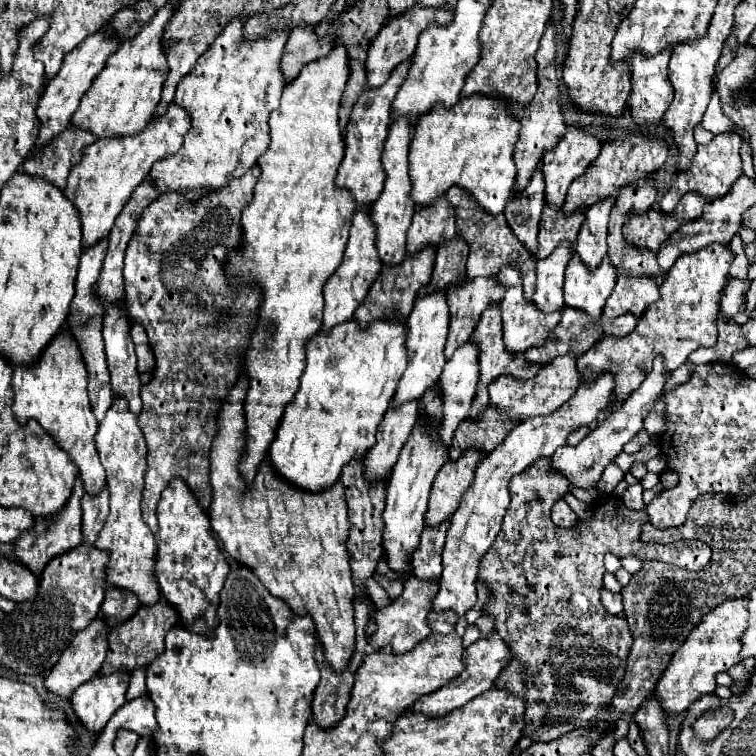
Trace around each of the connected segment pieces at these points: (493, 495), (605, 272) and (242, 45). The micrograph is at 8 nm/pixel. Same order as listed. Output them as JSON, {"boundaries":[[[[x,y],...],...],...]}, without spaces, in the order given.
{"boundaries":[[[[607,370],[595,376],[595,380],[581,380],[577,392],[559,410],[547,416],[531,416],[527,420],[521,420],[521,424],[515,430],[511,430],[511,434],[507,434],[507,438],[491,454],[485,454],[479,460],[475,468],[475,480],[463,494],[463,500],[457,512],[453,514],[451,528],[447,530],[447,540],[443,548],[443,574],[439,580],[439,592],[433,598],[433,612],[453,610],[457,616],[465,616],[467,610],[475,606],[477,602],[475,582],[479,562],[493,544],[497,532],[501,530],[501,522],[509,506],[507,484],[511,476],[523,472],[537,458],[551,456],[559,446],[565,444],[569,432],[573,432],[577,426],[589,426],[597,422],[599,416],[607,410],[613,390],[615,376]]],[[[575,254],[565,270],[565,304],[585,310],[593,322],[597,322],[615,282],[617,268],[611,264],[609,256],[605,256],[595,270],[589,270],[587,264]]],[[[231,18],[203,58],[199,58],[195,70],[191,70],[191,74],[187,74],[177,86],[175,102],[191,112],[191,128],[185,134],[183,146],[175,154],[155,162],[149,172],[161,192],[177,190],[193,200],[199,192],[215,190],[225,186],[231,178],[243,176],[243,172],[247,172],[269,146],[269,114],[279,106],[279,98],[287,86],[287,78],[281,70],[281,56],[289,38],[289,28],[273,30],[259,40],[243,40],[243,24],[243,18]]]]}

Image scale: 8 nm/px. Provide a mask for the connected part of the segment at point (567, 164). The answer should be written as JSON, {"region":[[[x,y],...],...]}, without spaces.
{"region":[[[571,126],[555,144],[553,150],[547,150],[543,154],[541,160],[541,170],[545,176],[545,198],[549,204],[553,206],[561,206],[563,198],[567,194],[567,186],[573,182],[573,178],[577,178],[579,174],[583,174],[585,166],[589,166],[589,162],[593,162],[599,156],[601,150],[601,140],[591,134],[585,126]]]}

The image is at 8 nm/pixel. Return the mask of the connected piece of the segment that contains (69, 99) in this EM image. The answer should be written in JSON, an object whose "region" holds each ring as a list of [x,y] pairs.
{"region":[[[103,28],[103,30],[95,32],[93,36],[85,38],[79,46],[75,46],[75,50],[71,50],[63,58],[61,70],[55,74],[55,78],[51,78],[51,82],[47,84],[47,88],[43,92],[43,98],[39,100],[39,106],[37,106],[37,114],[39,114],[39,120],[41,120],[41,130],[39,130],[39,138],[37,138],[37,144],[35,144],[33,152],[39,150],[41,146],[49,144],[49,140],[53,136],[57,136],[63,128],[69,126],[71,116],[79,108],[79,102],[81,102],[83,94],[89,90],[93,78],[103,70],[105,60],[111,54],[117,52],[119,44],[121,44],[121,40],[119,40],[117,32],[113,28]]]}

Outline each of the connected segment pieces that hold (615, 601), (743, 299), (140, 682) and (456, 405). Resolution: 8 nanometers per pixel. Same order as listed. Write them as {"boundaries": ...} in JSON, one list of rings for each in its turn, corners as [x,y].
{"boundaries":[[[[601,590],[601,604],[605,606],[607,612],[615,614],[615,616],[621,616],[623,614],[623,604],[621,604],[621,594],[613,594],[609,590]]],[[[735,276],[729,278],[721,298],[721,314],[725,320],[733,320],[733,316],[741,310],[741,306],[747,304],[749,286],[751,286],[749,278],[735,278]]],[[[135,668],[131,674],[131,684],[129,684],[129,698],[141,696],[145,692],[145,668]]],[[[467,342],[455,350],[451,360],[447,360],[443,374],[439,378],[439,388],[443,392],[443,422],[439,426],[439,438],[443,440],[443,444],[447,444],[447,446],[451,444],[455,426],[463,418],[469,416],[471,402],[473,402],[475,392],[477,392],[477,382],[479,382],[479,344]]]]}

